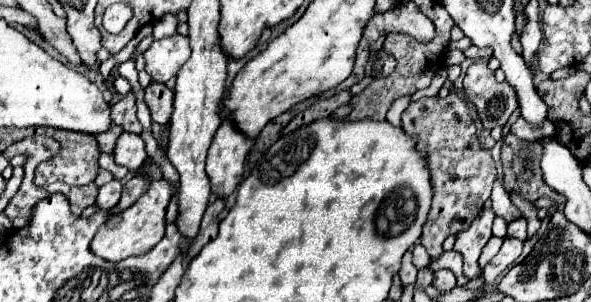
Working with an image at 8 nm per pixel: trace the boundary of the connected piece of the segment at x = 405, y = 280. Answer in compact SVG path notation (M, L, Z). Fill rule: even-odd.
M408 250L406 254L404 254L404 258L402 258L402 268L400 268L400 280L402 280L402 284L406 286L406 284L412 284L412 282L416 282L416 274L418 274L418 268L414 266L414 262L412 262L412 252Z

